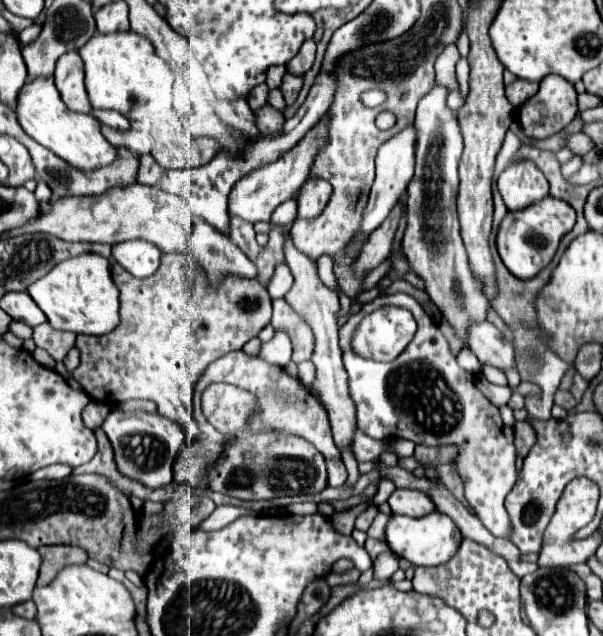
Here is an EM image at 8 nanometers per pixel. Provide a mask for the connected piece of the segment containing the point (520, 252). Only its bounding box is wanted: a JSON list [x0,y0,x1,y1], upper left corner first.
[497,197,573,279]

